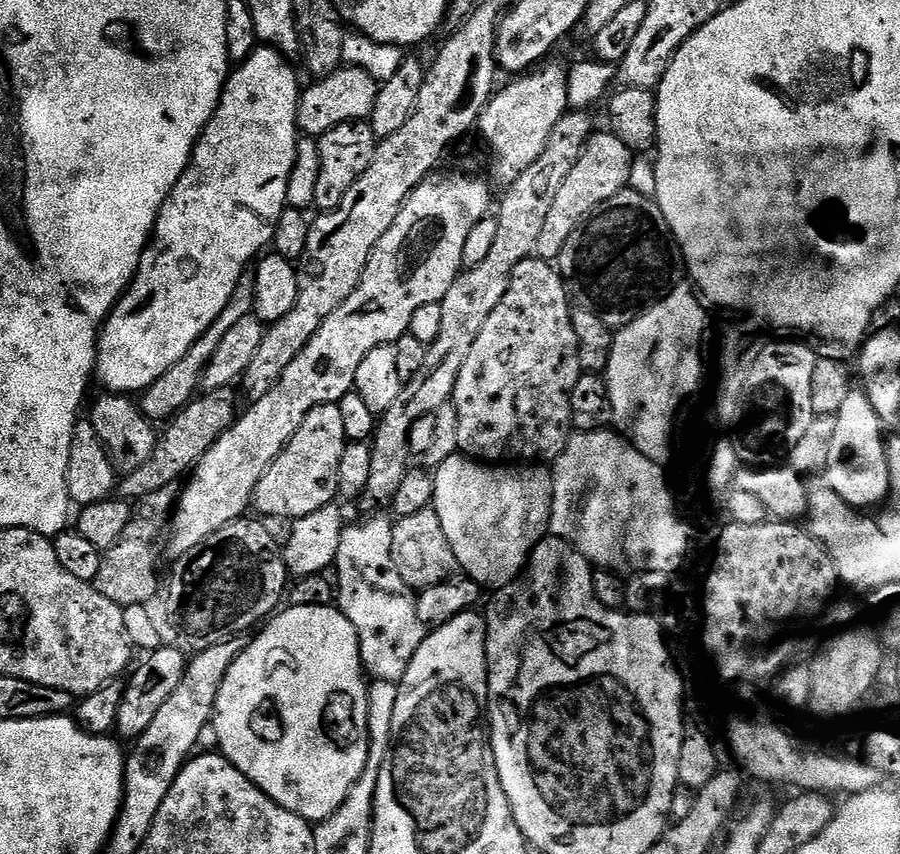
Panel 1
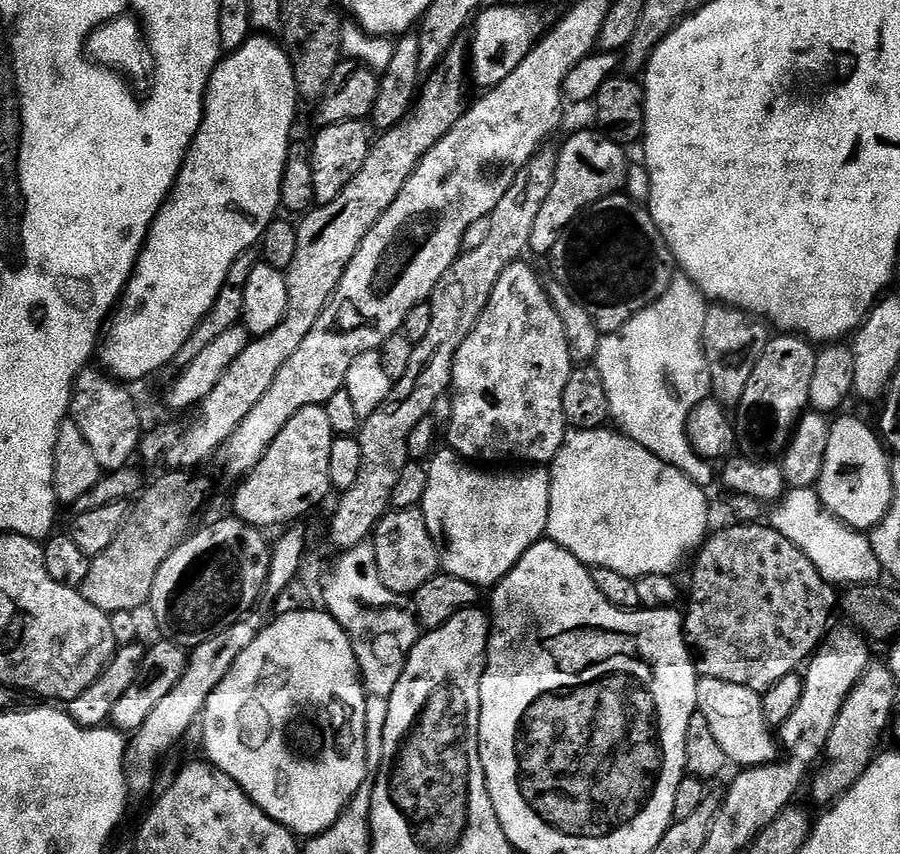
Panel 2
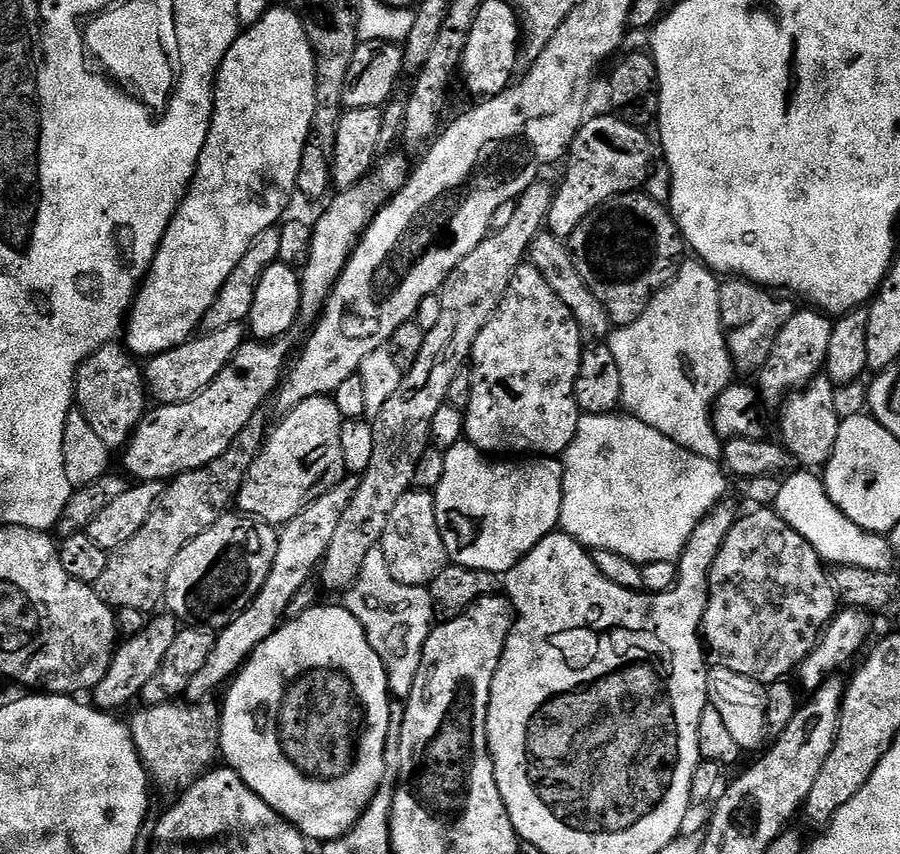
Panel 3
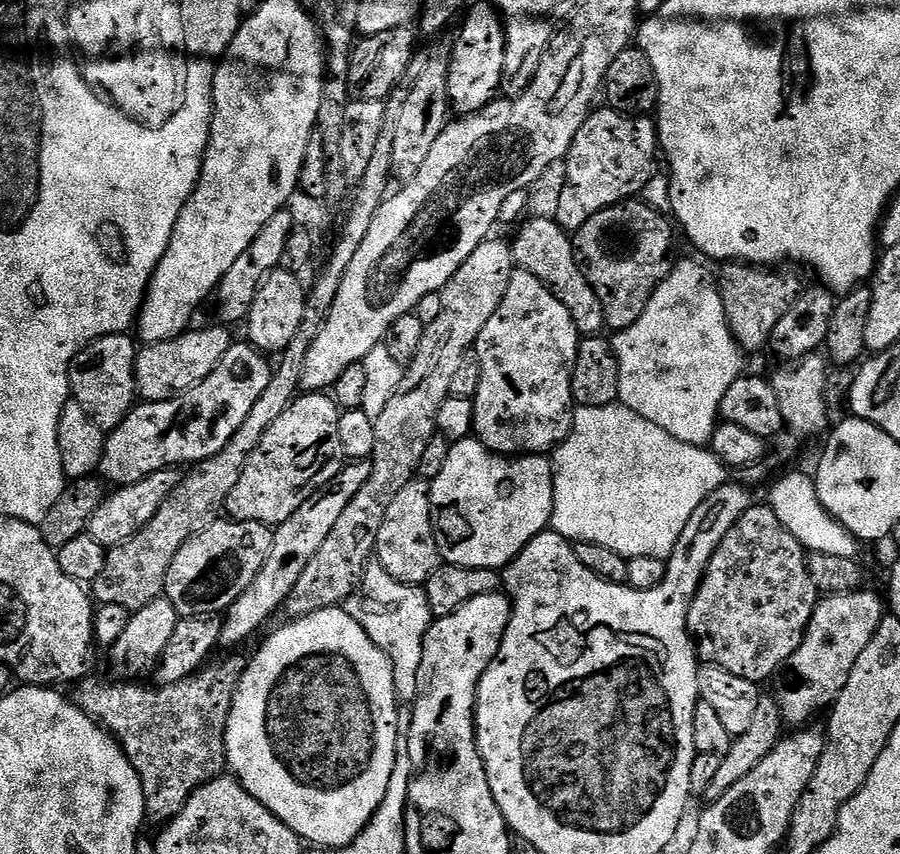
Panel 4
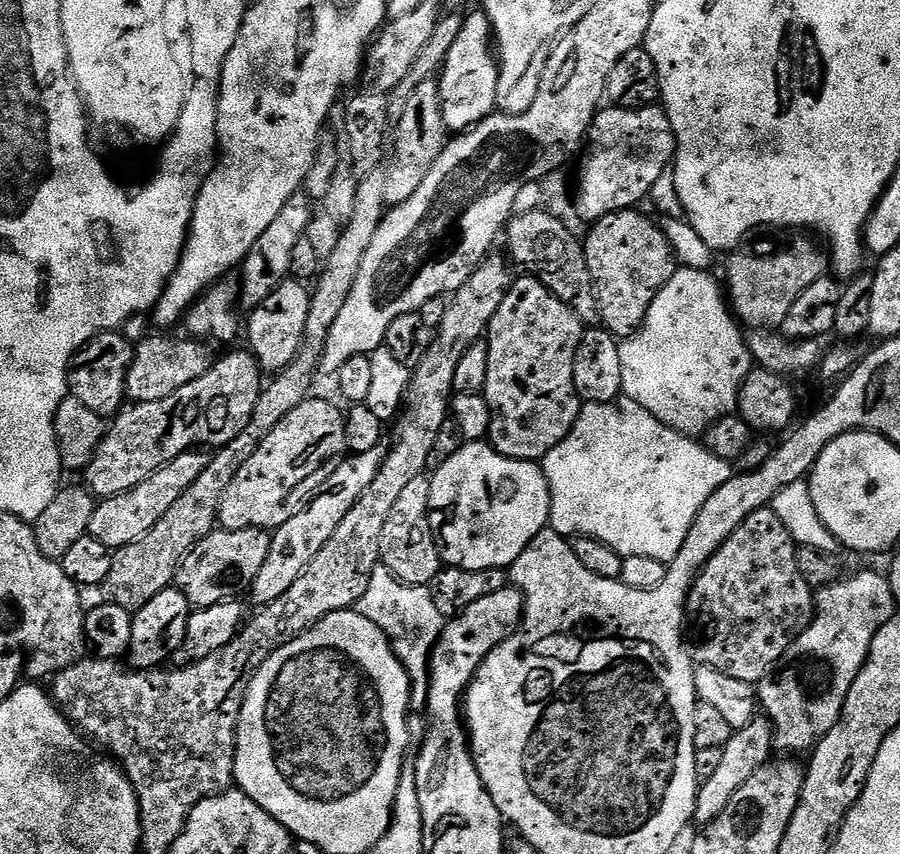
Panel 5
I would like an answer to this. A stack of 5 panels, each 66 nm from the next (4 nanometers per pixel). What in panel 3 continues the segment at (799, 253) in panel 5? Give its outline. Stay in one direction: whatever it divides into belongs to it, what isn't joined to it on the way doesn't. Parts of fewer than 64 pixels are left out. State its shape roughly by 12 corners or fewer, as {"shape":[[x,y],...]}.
{"shape":[[720,284],[720,323],[737,373],[759,373],[788,319],[767,287]]}

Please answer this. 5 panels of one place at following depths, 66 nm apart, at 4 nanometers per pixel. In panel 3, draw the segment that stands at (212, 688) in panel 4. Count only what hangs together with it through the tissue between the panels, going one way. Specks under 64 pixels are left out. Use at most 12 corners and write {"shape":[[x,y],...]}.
{"shape":[[219,703],[141,707],[149,781],[179,794],[217,763]]}

